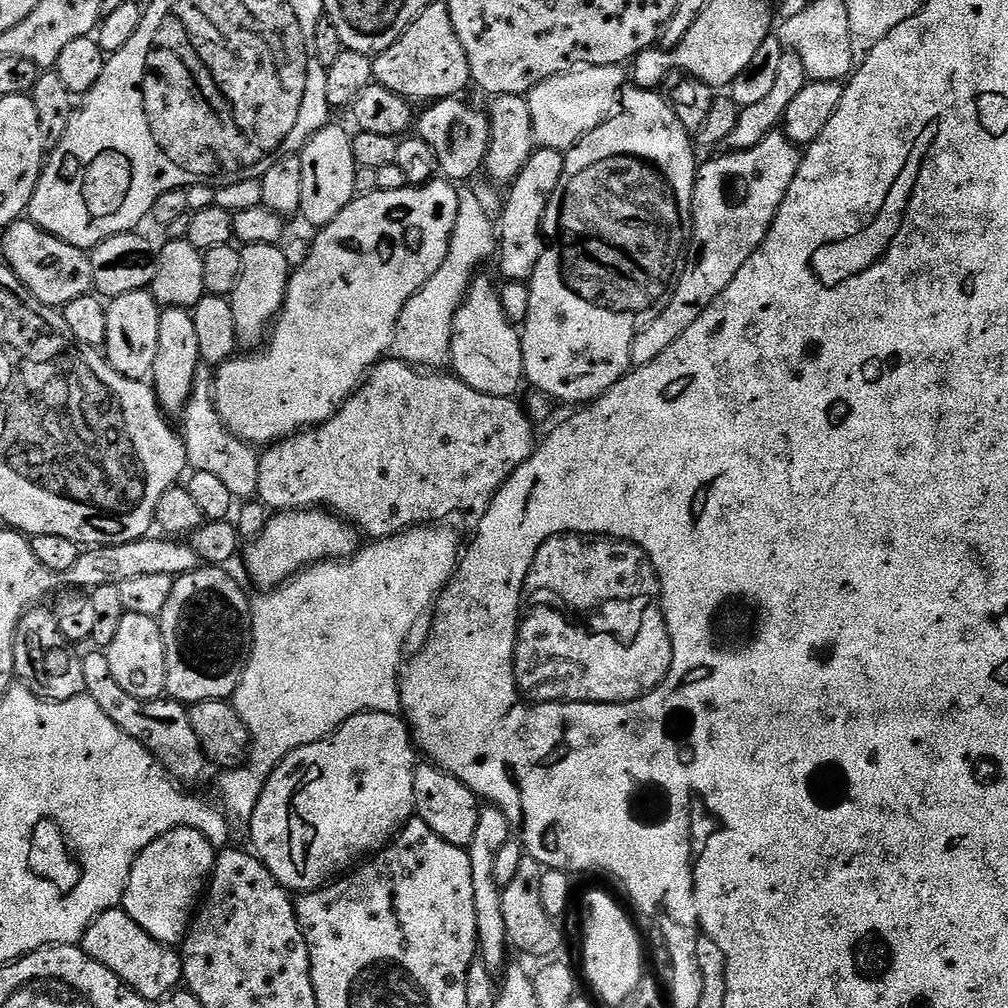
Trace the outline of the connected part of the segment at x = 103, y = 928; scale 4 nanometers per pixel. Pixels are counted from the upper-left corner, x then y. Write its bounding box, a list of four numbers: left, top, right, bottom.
[82,907,184,1002]

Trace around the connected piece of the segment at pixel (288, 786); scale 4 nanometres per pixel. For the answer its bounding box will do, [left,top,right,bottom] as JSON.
[250,712,418,894]

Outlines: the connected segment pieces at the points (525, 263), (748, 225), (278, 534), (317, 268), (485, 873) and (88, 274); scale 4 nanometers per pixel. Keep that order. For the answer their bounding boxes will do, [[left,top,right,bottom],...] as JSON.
[[498,147,565,281],[630,130,802,368],[244,510,361,590],[212,178,459,446],[466,806,514,974],[2,218,93,310]]

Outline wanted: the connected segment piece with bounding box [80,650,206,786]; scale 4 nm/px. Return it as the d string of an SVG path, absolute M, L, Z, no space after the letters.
M100 650L91 651L80 660L87 696L98 702L102 714L106 714L106 718L110 718L114 726L118 726L127 736L137 740L173 781L192 786L188 784L194 783L203 774L204 768L206 769L206 757L198 746L198 740L194 738L188 708L179 700L171 698L139 700L126 694L126 690L122 690L118 682L114 682L114 674L110 674L107 655Z

